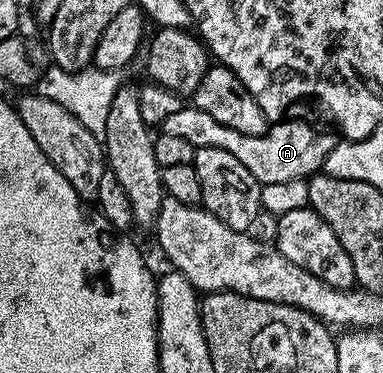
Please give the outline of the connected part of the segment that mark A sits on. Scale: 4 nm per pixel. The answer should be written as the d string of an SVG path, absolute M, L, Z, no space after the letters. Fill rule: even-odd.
M182 105L178 113L166 117L162 124L163 133L170 133L174 137L182 137L190 141L190 145L197 147L217 147L226 149L226 153L234 153L260 184L274 181L294 181L295 179L308 179L323 168L330 149L338 139L335 134L328 131L319 131L308 123L288 123L289 121L276 121L268 128L265 135L247 135L238 133L235 129L226 129L226 125L218 125L214 117L202 113L195 105Z

